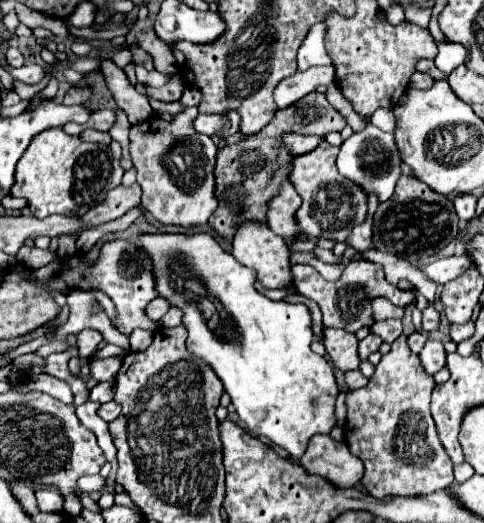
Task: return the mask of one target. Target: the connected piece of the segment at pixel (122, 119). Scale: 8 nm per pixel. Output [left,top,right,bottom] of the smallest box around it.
[109,109,131,159]

